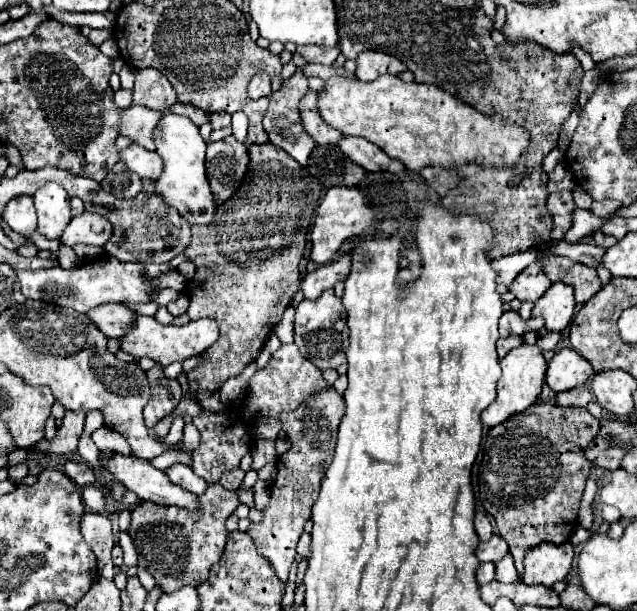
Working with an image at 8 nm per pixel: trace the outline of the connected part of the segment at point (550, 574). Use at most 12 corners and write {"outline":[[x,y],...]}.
{"outline":[[543,542],[527,550],[523,584],[565,580],[573,544]]}

